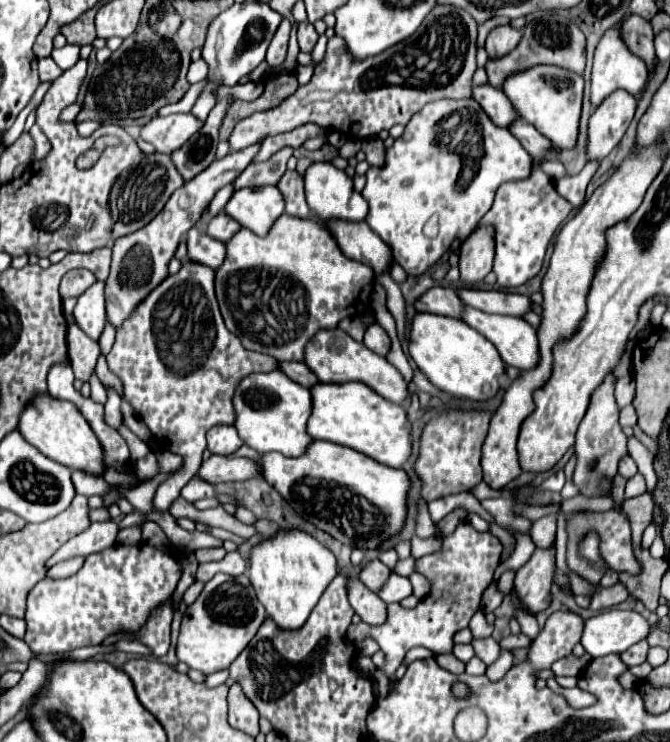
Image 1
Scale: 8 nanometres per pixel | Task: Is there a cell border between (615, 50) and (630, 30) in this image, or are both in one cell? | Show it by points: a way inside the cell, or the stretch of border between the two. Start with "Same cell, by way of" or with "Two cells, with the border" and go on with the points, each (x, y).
Two cells, with the border (620, 23), (619, 31), (623, 43), (626, 43), (631, 55), (642, 59), (643, 63), (645, 63), (648, 82)

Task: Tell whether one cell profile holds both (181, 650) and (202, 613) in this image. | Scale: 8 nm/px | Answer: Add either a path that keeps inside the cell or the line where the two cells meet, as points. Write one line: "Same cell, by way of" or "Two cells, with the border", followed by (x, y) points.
Same cell, by way of (180, 647)

